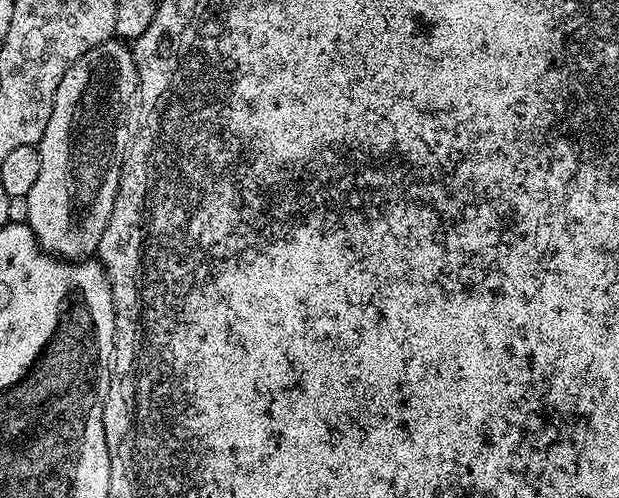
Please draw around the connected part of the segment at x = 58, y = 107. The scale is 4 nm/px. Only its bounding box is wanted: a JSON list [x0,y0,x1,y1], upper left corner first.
[26,37,139,260]

